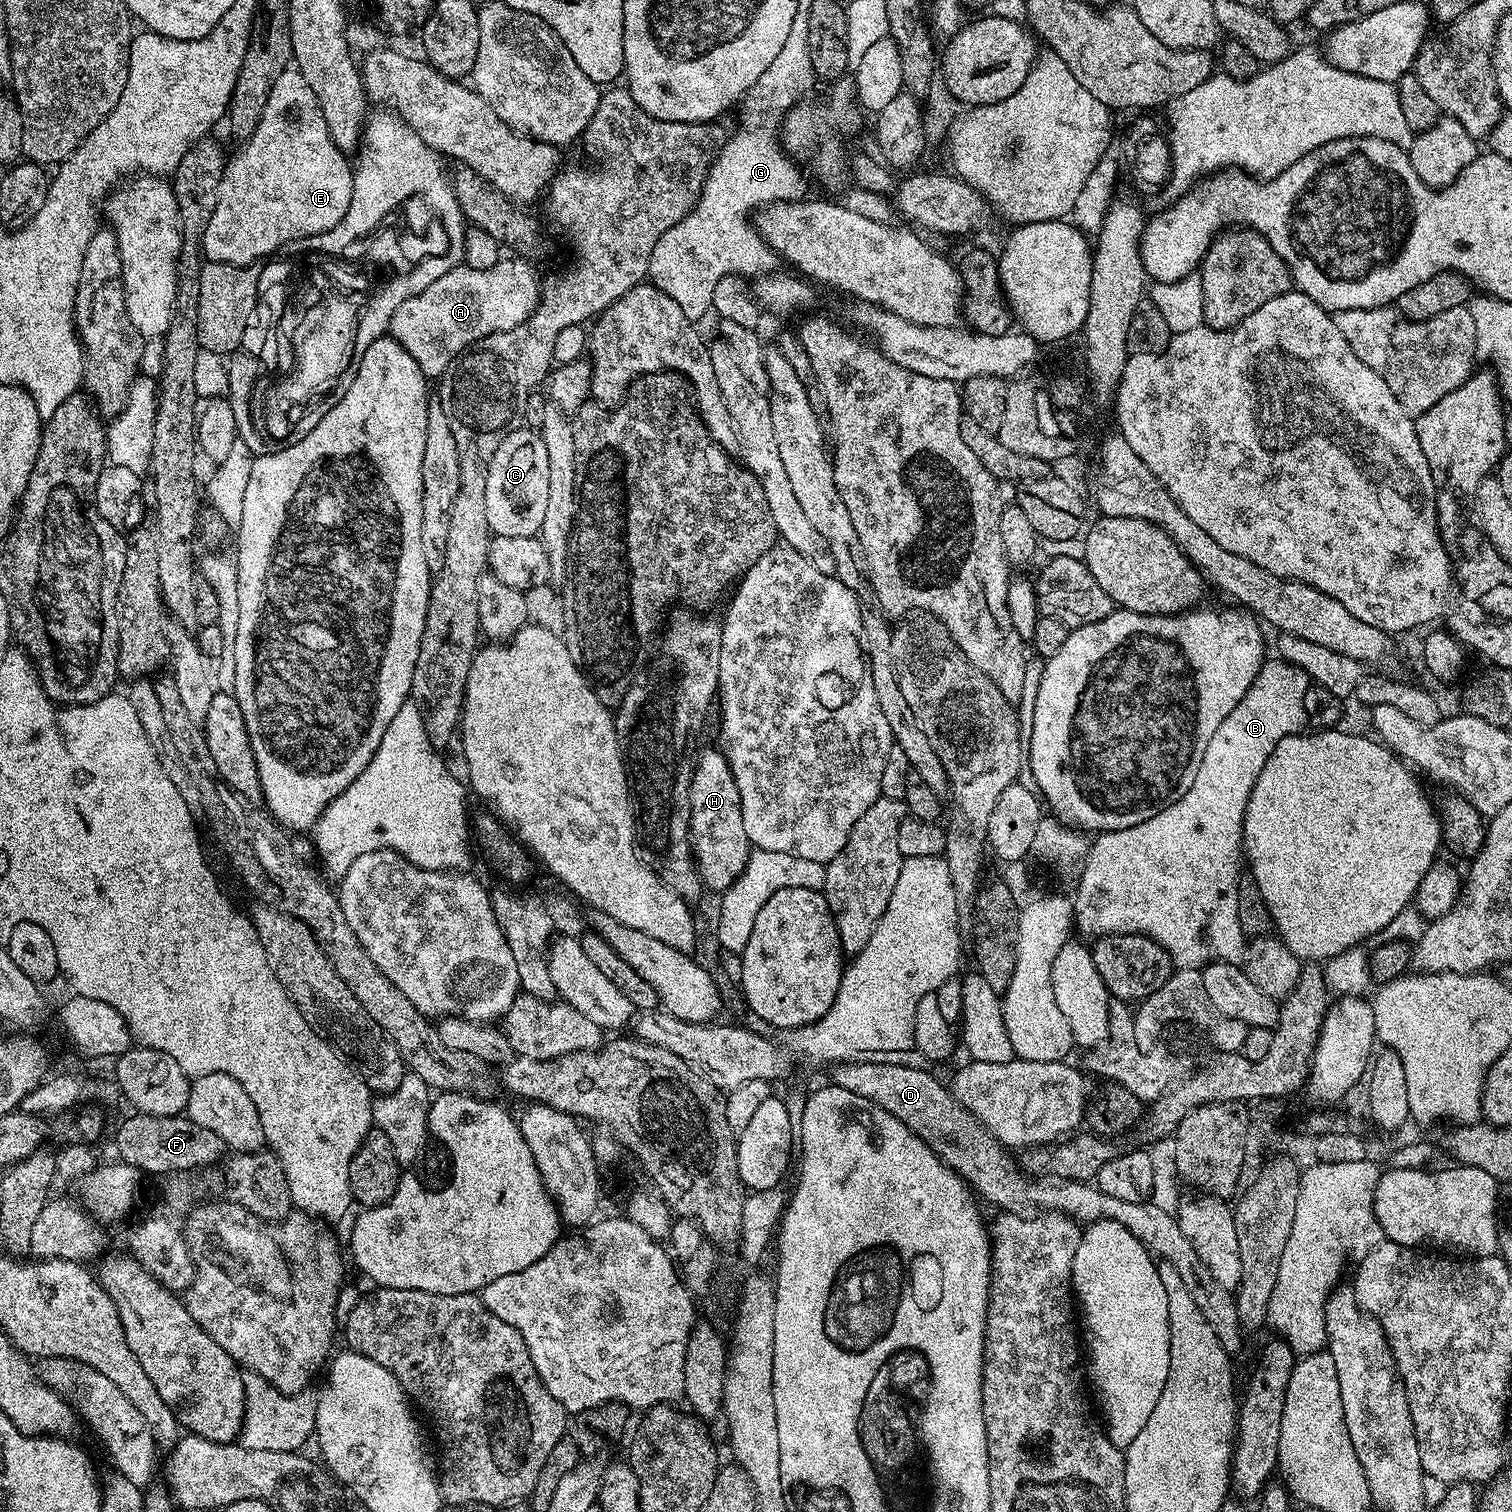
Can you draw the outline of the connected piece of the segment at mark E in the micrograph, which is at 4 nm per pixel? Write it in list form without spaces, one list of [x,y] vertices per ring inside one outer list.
[[[287,70],[274,83],[257,128],[241,148],[244,149],[224,165],[217,205],[206,228],[204,254],[209,261],[255,264],[279,253],[276,251],[283,244],[291,245],[307,236],[339,228],[350,210],[354,168],[351,163],[348,165],[349,157],[334,146],[326,118],[322,118],[322,106],[318,106],[314,90],[310,90],[300,72]]]

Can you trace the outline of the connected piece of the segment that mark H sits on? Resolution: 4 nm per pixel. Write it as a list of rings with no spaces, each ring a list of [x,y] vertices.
[[[708,748],[697,755],[688,797],[688,840],[692,844],[692,859],[700,871],[700,883],[705,889],[713,888],[716,894],[722,894],[742,874],[750,851],[748,835],[742,826],[738,786],[732,781],[732,768],[723,751]]]

